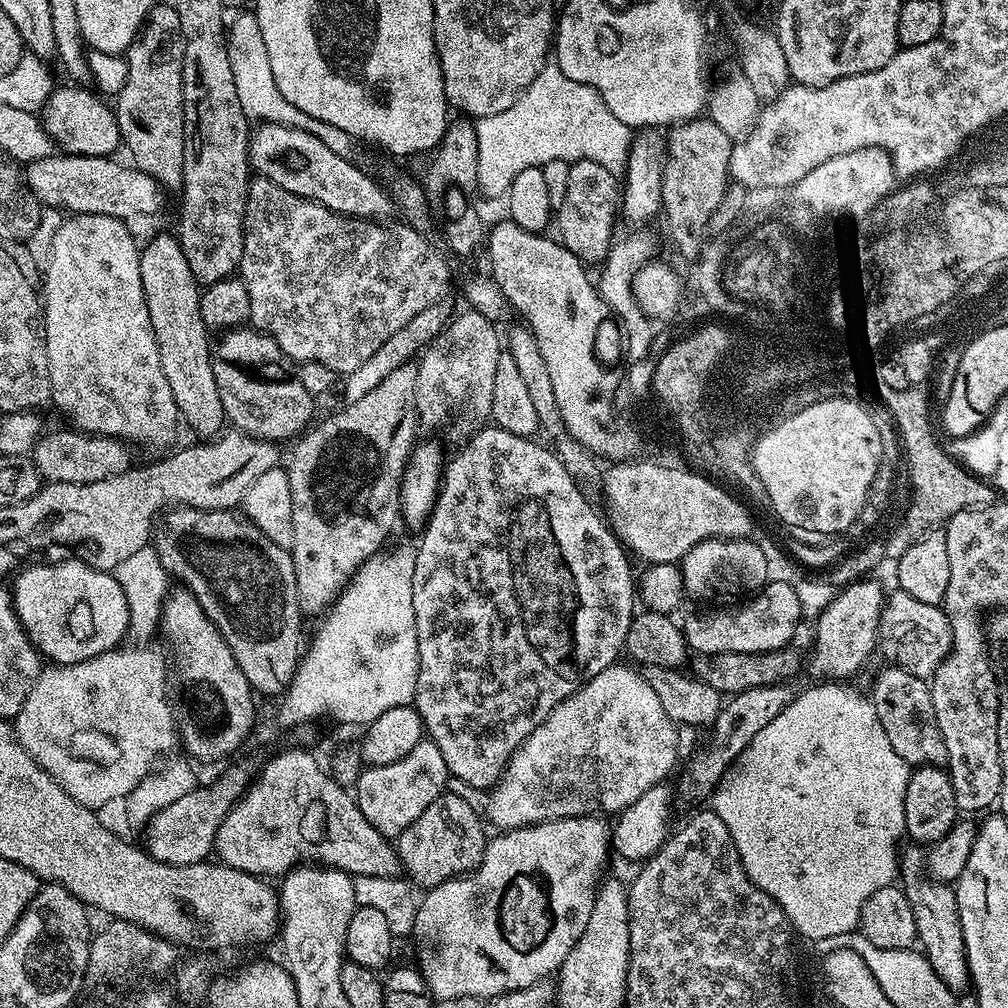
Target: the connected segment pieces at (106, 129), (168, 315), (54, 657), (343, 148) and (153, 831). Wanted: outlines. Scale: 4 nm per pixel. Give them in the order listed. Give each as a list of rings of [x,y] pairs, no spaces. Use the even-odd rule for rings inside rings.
[[[53,87],[42,109],[42,123],[53,145],[74,156],[112,156],[115,148],[122,144],[113,105],[91,87],[72,87],[76,88]]]
[[[172,234],[156,236],[140,248],[140,269],[146,310],[150,310],[150,326],[158,342],[158,358],[162,358],[162,374],[166,374],[166,382],[170,382],[176,408],[183,423],[188,423],[200,435],[197,437],[215,437],[225,427],[226,417],[222,398],[218,398],[218,382],[214,382],[213,349],[210,344],[208,348],[210,330],[202,322],[201,285],[196,283],[194,274],[190,274],[186,254],[182,254],[182,246]]]
[[[79,558],[21,567],[11,581],[10,593],[24,633],[41,657],[53,665],[77,664],[110,652],[128,635],[122,586],[112,572],[100,572]]]
[[[244,10],[237,16],[240,17],[233,24],[231,21],[230,24],[232,69],[234,70],[234,86],[238,86],[238,98],[242,102],[242,110],[247,114],[249,121],[284,124],[288,128],[300,128],[302,131],[312,134],[314,138],[326,142],[326,146],[330,146],[330,150],[334,150],[334,154],[348,156],[354,144],[345,132],[338,130],[338,126],[330,126],[330,122],[318,122],[318,118],[310,118],[310,114],[302,114],[302,110],[298,110],[298,106],[290,106],[290,102],[286,102],[286,98],[282,98],[282,90],[278,90],[278,82],[274,82],[274,74],[270,71],[270,58],[266,55],[266,42],[262,38],[262,30],[258,30],[258,18],[255,11]]]
[[[229,763],[224,773],[213,784],[197,786],[178,800],[159,809],[148,821],[148,844],[146,851],[156,860],[167,864],[186,866],[187,864],[203,864],[213,855],[216,846],[218,826],[230,814],[234,805],[244,797],[245,792],[254,783],[254,768],[248,764]]]

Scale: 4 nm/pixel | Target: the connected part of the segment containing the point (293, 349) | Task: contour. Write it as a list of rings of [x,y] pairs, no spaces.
[[[257,175],[248,185],[248,197],[246,198],[246,214],[244,215],[244,245],[242,246],[242,262],[238,269],[238,275],[246,286],[246,294],[250,294],[250,314],[248,315],[251,327],[257,332],[264,332],[274,342],[278,342],[281,353],[285,357],[303,362],[313,360],[321,363],[335,374],[347,374],[358,370],[394,330],[402,330],[406,322],[414,318],[414,314],[422,314],[428,304],[435,304],[440,296],[448,288],[448,264],[440,257],[440,252],[432,248],[432,240],[429,237],[418,234],[407,223],[399,222],[393,228],[384,228],[383,223],[375,220],[358,220],[355,216],[343,216],[337,212],[331,212],[326,206],[322,206],[313,200],[302,198],[298,194],[290,194],[290,190],[282,190],[274,182],[266,177]]]

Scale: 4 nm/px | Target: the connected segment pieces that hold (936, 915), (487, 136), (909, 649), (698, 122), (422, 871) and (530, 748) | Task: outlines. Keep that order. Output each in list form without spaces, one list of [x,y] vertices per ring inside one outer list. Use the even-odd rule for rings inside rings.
[[[909,846],[899,853],[898,876],[904,885],[902,891],[912,903],[914,910],[914,922],[916,923],[916,935],[919,947],[925,958],[933,967],[934,974],[945,983],[951,992],[960,994],[970,984],[968,974],[968,959],[964,956],[964,939],[962,938],[962,926],[956,911],[958,910],[958,898],[955,887],[948,882],[933,882],[926,875],[926,852],[923,847]]]
[[[555,66],[541,68],[530,86],[502,114],[475,121],[478,148],[476,182],[485,197],[507,193],[518,174],[554,160],[589,160],[620,174],[627,169],[633,129],[614,118],[602,98],[590,86],[574,82]]]
[[[899,590],[887,593],[880,615],[880,640],[889,640],[893,644],[891,659],[896,666],[925,681],[931,678],[952,649],[952,631],[943,607],[918,602],[918,598],[910,598],[910,594]]]
[[[707,116],[673,125],[666,134],[662,178],[662,221],[675,250],[686,252],[685,261],[696,257],[698,238],[730,184],[729,158],[733,141]]]
[[[448,790],[434,798],[434,802],[430,802],[430,806],[426,806],[426,810],[422,810],[410,826],[406,826],[394,847],[407,879],[417,889],[427,890],[457,876],[475,872],[484,857],[485,843],[486,835],[480,825],[480,816],[472,809],[471,802]]]
[[[617,662],[611,664],[606,670],[602,670],[602,674],[590,678],[574,695],[567,696],[544,719],[542,726],[538,726],[525,738],[522,746],[516,748],[516,751],[508,759],[508,765],[504,767],[503,776],[492,785],[490,791],[487,793],[487,796],[489,795],[488,816],[497,824],[497,829],[525,828],[527,824],[540,824],[543,820],[561,820],[562,818],[570,818],[571,816],[592,818],[597,815],[595,812],[613,812],[613,814],[619,814],[634,802],[638,802],[638,798],[642,794],[646,794],[646,790],[650,790],[656,784],[665,783],[669,779],[667,776],[670,775],[669,777],[671,777],[673,775],[674,769],[677,767],[676,747],[680,744],[679,738],[676,737],[678,726],[668,717],[666,710],[662,710],[662,702],[658,702],[658,694],[654,694],[654,690],[650,687],[650,682],[646,682],[646,678],[635,667],[632,668],[627,668],[624,662]]]

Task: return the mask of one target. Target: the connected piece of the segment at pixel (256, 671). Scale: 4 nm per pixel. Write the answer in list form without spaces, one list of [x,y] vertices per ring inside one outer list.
[[[178,507],[165,511],[159,517],[158,523],[154,528],[154,547],[169,577],[176,579],[177,576],[180,579],[177,581],[188,591],[195,594],[202,606],[202,610],[210,618],[210,622],[214,622],[216,629],[222,634],[222,638],[226,638],[226,646],[230,646],[230,650],[234,654],[242,674],[246,674],[246,682],[250,682],[253,693],[260,695],[261,692],[264,696],[275,696],[275,698],[285,693],[288,684],[295,677],[302,657],[302,646],[300,648],[300,619],[302,619],[302,613],[299,606],[298,586],[296,585],[291,551],[278,546],[278,542],[270,542],[270,538],[266,538],[266,534],[262,534],[262,530],[258,530],[258,526],[254,526],[254,522],[250,522],[247,516],[239,511],[226,508],[222,510],[206,510],[205,508]]]

